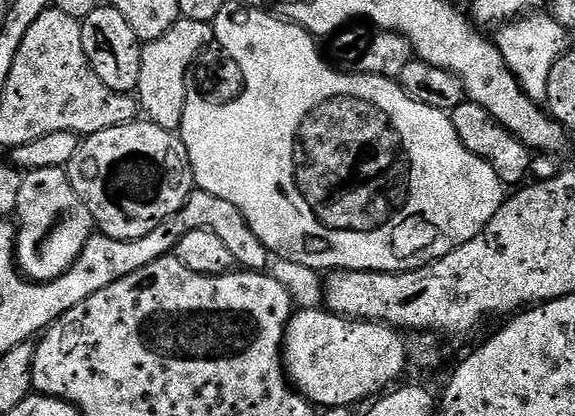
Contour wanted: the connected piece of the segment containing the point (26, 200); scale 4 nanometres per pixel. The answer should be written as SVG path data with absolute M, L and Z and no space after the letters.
M66 168L33 170L21 182L17 209L17 263L28 280L56 280L65 274L93 235L93 221L83 199L73 190Z

